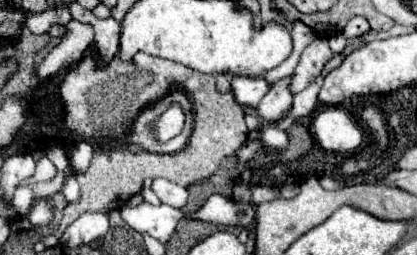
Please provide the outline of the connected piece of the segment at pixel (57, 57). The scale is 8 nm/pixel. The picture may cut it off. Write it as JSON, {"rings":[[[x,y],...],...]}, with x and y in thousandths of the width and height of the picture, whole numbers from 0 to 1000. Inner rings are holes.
{"rings":[[[173,75],[158,98],[158,137],[149,145],[149,161],[115,208],[115,224],[86,271],[91,318],[120,310],[144,271],[187,247],[201,224],[201,200],[221,176],[221,161],[225,161],[225,114],[216,98]]]}

